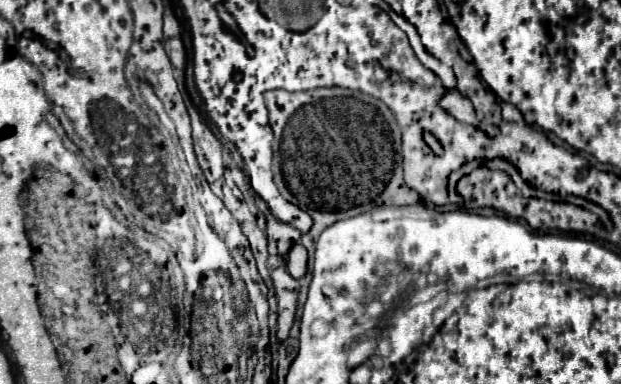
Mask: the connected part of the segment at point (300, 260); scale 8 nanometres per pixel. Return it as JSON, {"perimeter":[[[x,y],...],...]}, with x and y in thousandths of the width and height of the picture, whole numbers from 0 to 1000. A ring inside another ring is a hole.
{"perimeter":[[[475,633],[475,638],[469,643],[469,654],[462,659],[459,680],[462,680],[462,706],[465,706],[475,727],[488,721],[491,706],[494,706],[494,648],[491,648],[485,633]]]}

